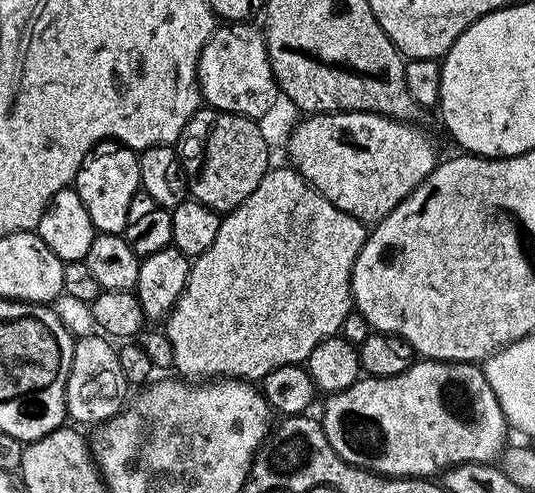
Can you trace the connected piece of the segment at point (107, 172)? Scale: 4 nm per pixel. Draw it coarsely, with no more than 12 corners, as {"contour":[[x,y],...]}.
{"contour":[[112,139],[75,188],[97,233],[124,234],[142,192],[138,150]]}

